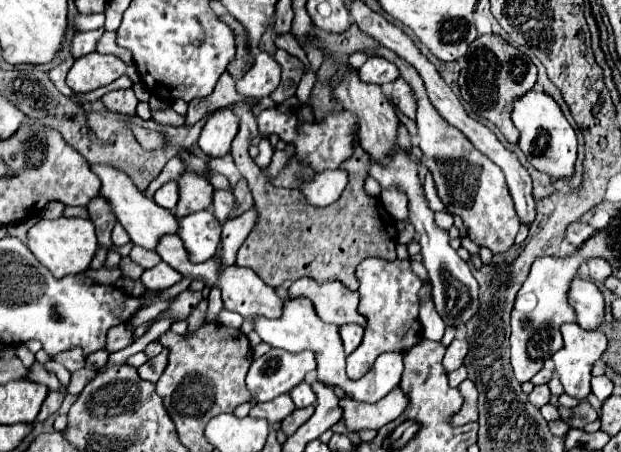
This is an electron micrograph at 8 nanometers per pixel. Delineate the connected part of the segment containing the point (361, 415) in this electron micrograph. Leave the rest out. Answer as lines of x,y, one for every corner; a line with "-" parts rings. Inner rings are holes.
395,387
387,397
383,397
377,403
365,403
365,401
355,401
353,397
341,397
341,407
343,407
343,419
351,431
361,431
361,429
381,429
389,421
397,419
403,409
407,409
407,395
403,393
401,387

